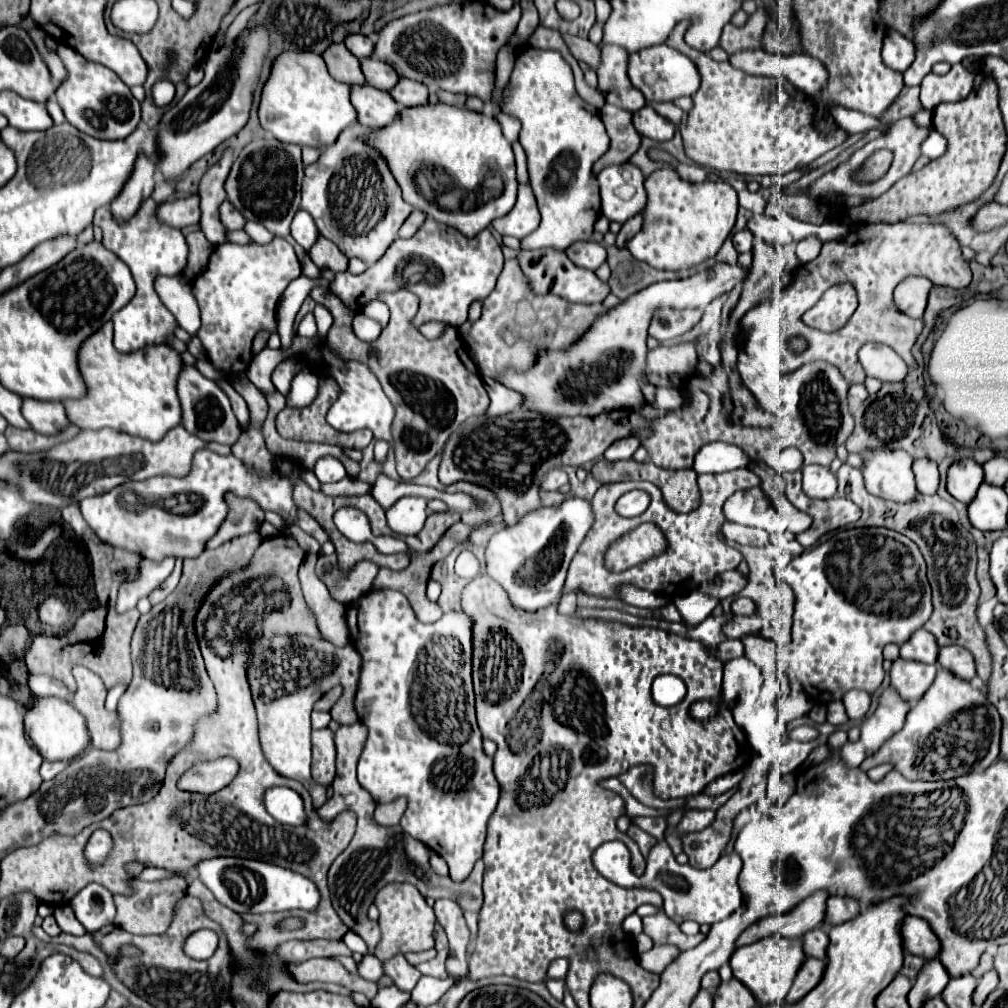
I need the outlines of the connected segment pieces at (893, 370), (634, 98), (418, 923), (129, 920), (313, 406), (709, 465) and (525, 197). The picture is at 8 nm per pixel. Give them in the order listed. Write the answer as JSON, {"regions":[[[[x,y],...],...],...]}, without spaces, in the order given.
{"regions":[[[[863,344],[859,350],[859,362],[863,364],[867,376],[883,382],[901,382],[907,374],[907,364],[903,364],[903,358],[885,344]]],[[[605,46],[601,52],[599,68],[595,68],[599,78],[599,92],[607,104],[635,112],[647,102],[641,92],[631,84],[627,76],[627,52],[619,46]]],[[[389,884],[389,888],[383,888],[379,892],[381,940],[377,944],[377,958],[387,960],[395,954],[421,952],[433,948],[435,946],[435,940],[431,938],[433,926],[435,926],[433,908],[427,906],[425,898],[413,884]]],[[[163,878],[157,882],[143,882],[141,880],[131,880],[133,887],[131,896],[123,896],[123,894],[115,894],[115,924],[121,926],[127,932],[135,932],[135,934],[147,934],[147,932],[155,932],[155,926],[169,926],[171,924],[171,912],[175,902],[183,896],[183,878]]],[[[319,377],[317,398],[305,408],[285,406],[277,414],[277,432],[289,440],[303,442],[319,442],[321,434],[339,434],[339,430],[331,428],[325,420],[327,410],[335,402],[339,388],[335,388],[335,380],[331,377]]],[[[711,442],[697,452],[693,470],[697,474],[717,474],[717,472],[743,468],[747,466],[747,462],[749,458],[739,446],[727,442]]],[[[519,184],[519,194],[517,202],[507,216],[501,216],[499,220],[493,220],[491,226],[501,234],[501,236],[515,236],[515,238],[525,238],[539,226],[539,210],[535,204],[535,196],[531,192],[529,184]]]]}

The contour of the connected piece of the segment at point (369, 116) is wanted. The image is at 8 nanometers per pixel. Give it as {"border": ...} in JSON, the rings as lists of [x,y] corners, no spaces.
{"border":[[[363,84],[359,88],[351,86],[351,104],[357,110],[357,122],[363,126],[369,126],[369,128],[383,128],[389,122],[393,122],[395,116],[399,114],[397,102],[387,92],[379,92],[377,88],[371,88],[369,84]]]}

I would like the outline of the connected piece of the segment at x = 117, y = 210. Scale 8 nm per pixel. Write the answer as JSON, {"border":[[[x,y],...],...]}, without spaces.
{"border":[[[139,156],[139,160],[135,162],[135,172],[131,172],[131,180],[127,180],[123,192],[119,192],[119,196],[111,202],[111,212],[117,220],[131,218],[137,212],[141,200],[151,196],[155,184],[153,174],[155,164],[151,164],[147,156]]]}

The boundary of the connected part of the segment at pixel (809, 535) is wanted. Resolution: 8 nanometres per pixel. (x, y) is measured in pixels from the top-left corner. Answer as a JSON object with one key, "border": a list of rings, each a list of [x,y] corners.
{"border":[[[791,474],[791,486],[787,492],[787,498],[791,500],[791,504],[795,504],[795,508],[807,512],[813,518],[813,526],[797,536],[797,542],[803,548],[813,546],[823,534],[853,524],[859,520],[861,516],[861,508],[847,500],[847,498],[839,498],[839,500],[813,500],[809,498],[803,490],[801,490],[801,474]]]}

